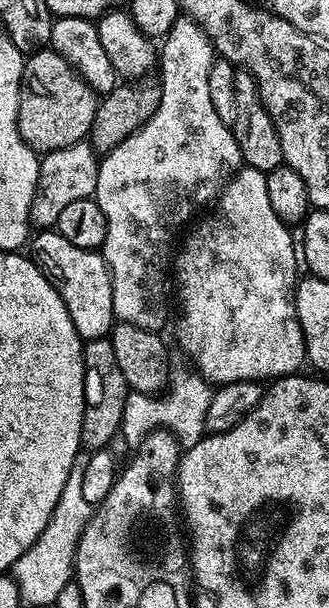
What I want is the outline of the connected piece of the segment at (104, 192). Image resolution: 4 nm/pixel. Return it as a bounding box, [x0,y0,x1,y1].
[96,16,241,331]

